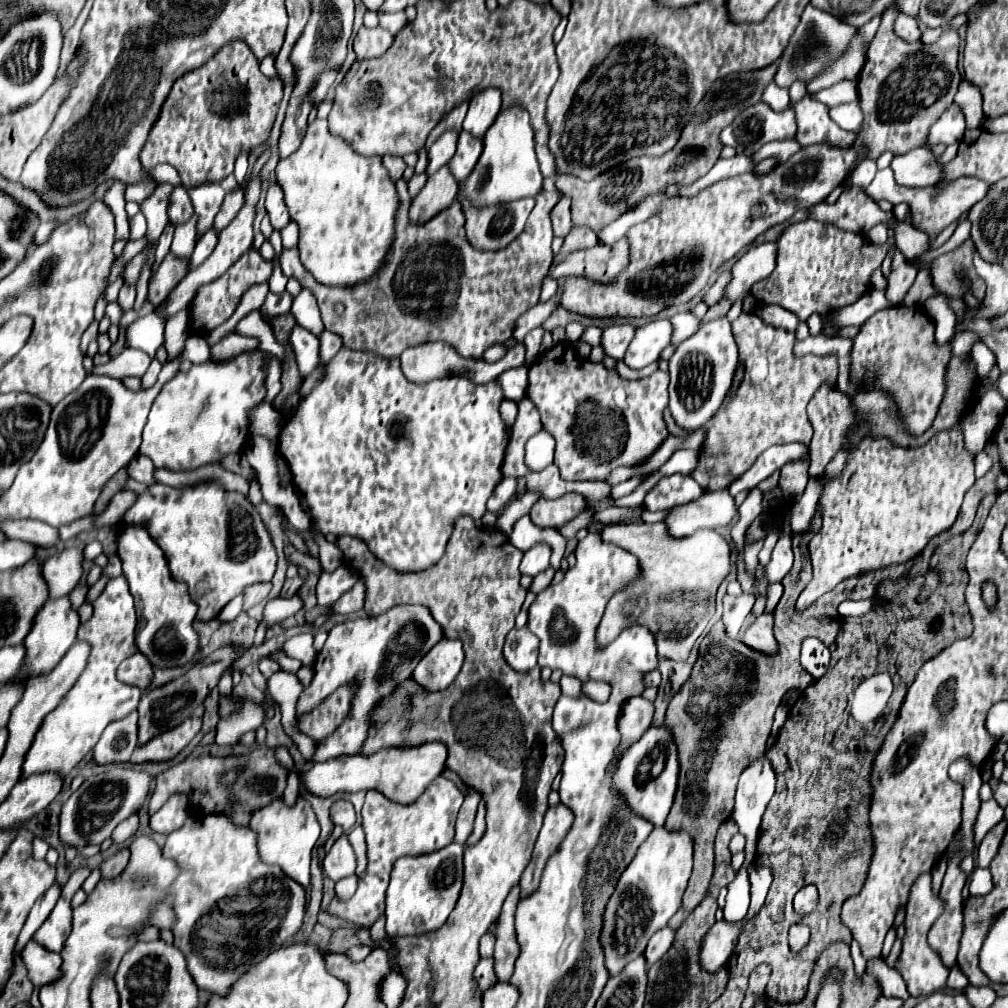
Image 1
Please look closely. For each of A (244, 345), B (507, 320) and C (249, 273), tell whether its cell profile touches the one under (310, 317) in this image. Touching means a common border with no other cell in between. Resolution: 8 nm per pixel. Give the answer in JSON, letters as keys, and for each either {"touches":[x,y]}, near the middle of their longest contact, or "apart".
{"A":"apart","B":{"touches":[316,304]},"C":"apart"}

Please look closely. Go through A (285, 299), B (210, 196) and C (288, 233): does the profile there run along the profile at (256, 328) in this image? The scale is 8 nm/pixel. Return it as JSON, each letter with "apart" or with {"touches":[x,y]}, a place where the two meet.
{"A":{"touches":[262,315]},"B":"apart","C":"apart"}

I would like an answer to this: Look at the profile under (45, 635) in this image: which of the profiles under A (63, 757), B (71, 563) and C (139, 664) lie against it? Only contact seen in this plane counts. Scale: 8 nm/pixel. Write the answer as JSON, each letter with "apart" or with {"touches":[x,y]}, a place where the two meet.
{"A":{"touches":[77,632]},"B":{"touches":[57,598]},"C":"apart"}

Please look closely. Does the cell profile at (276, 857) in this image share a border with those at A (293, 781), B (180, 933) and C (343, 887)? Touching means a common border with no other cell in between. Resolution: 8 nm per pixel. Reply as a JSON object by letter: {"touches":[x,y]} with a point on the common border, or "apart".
{"A":{"touches":[291,804]},"B":{"touches":[273,864]},"C":"apart"}

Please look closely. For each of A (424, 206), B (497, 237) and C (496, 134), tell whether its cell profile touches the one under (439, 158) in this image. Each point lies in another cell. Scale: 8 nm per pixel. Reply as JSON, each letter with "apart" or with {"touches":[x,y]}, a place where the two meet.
{"A":{"touches":[437,170]},"B":"apart","C":"apart"}

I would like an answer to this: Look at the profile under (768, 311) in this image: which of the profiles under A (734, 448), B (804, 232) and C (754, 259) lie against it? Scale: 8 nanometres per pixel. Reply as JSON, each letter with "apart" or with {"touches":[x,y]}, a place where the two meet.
{"A":{"touches":[771,324]},"B":{"touches":[783,307]},"C":"apart"}

